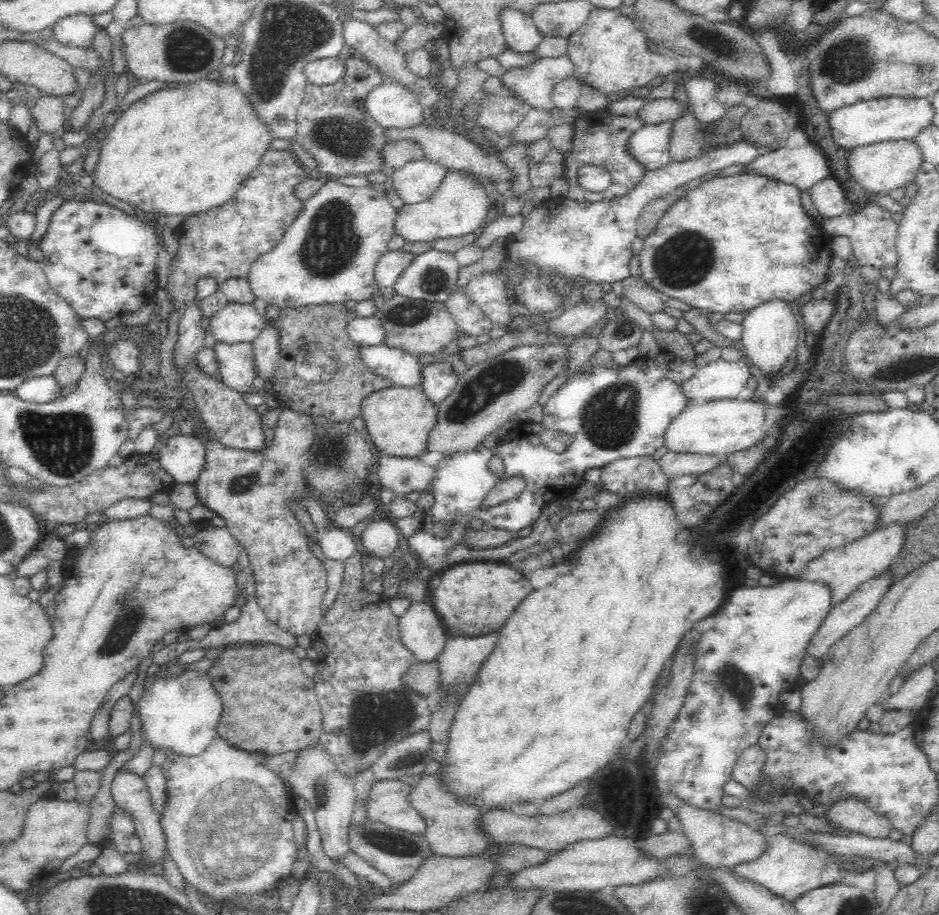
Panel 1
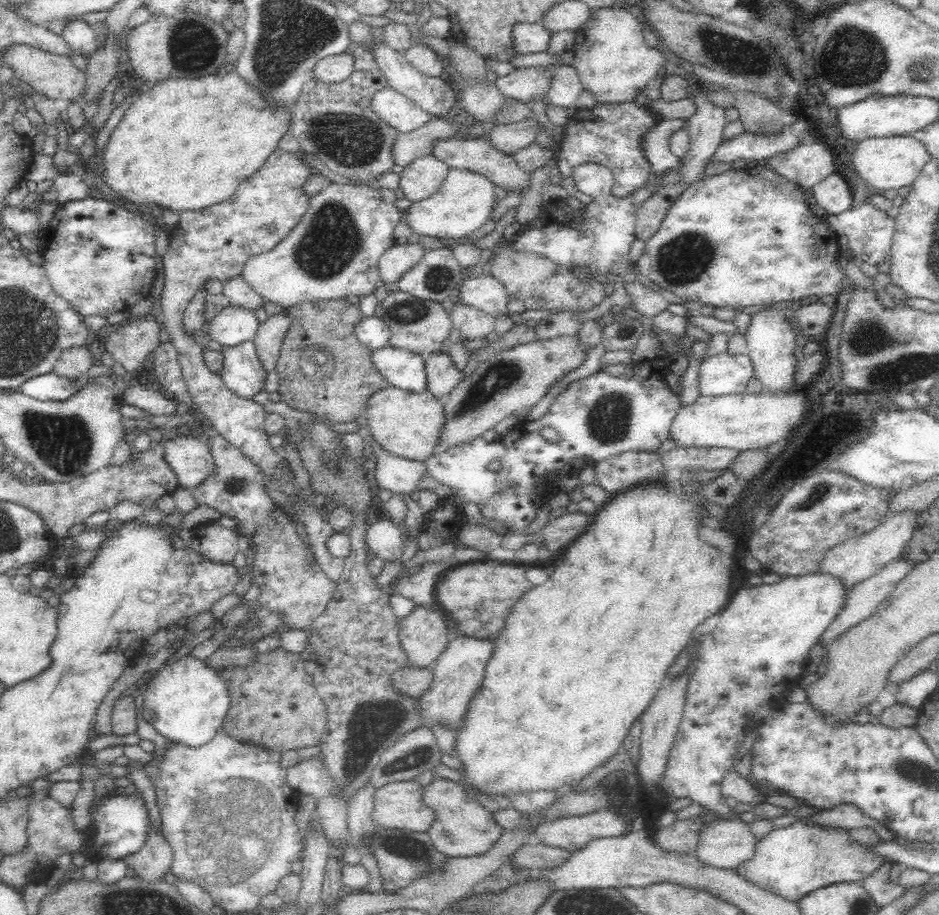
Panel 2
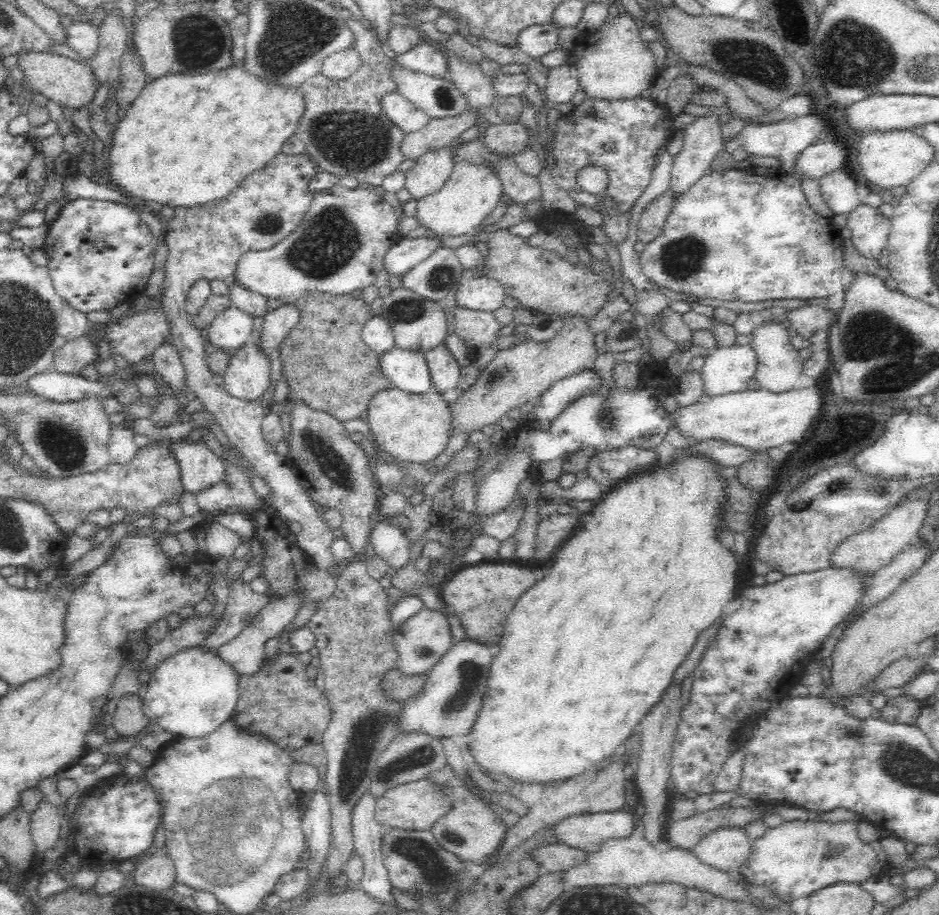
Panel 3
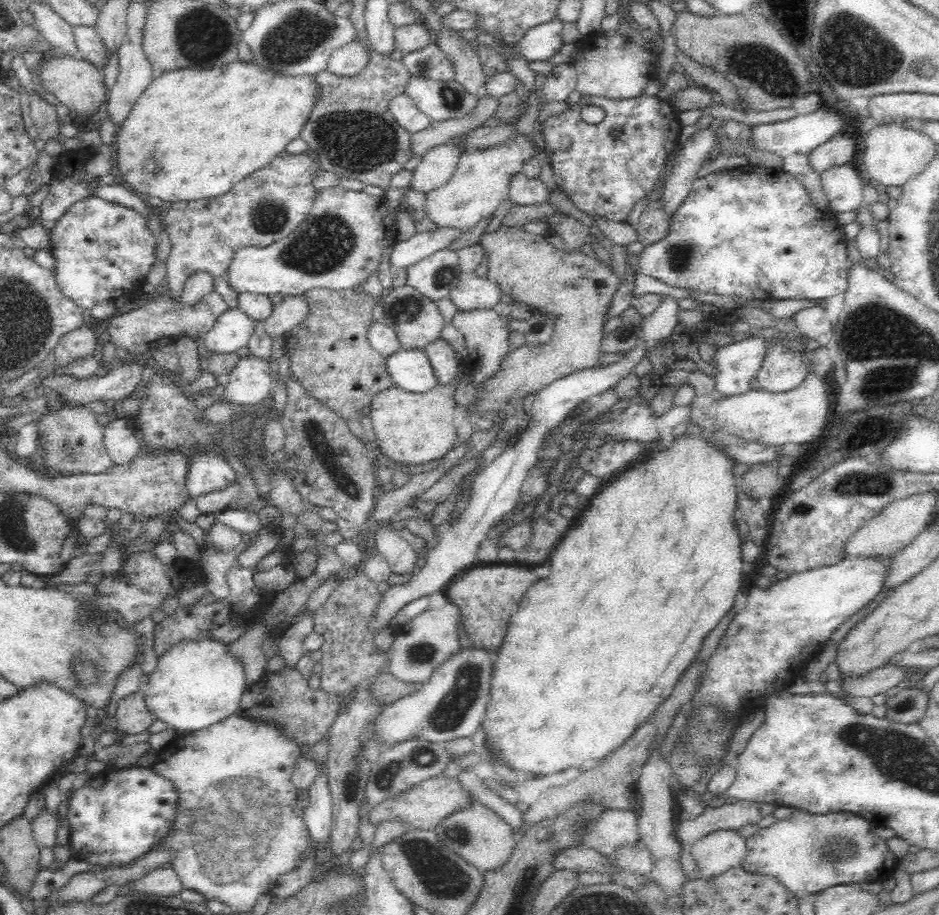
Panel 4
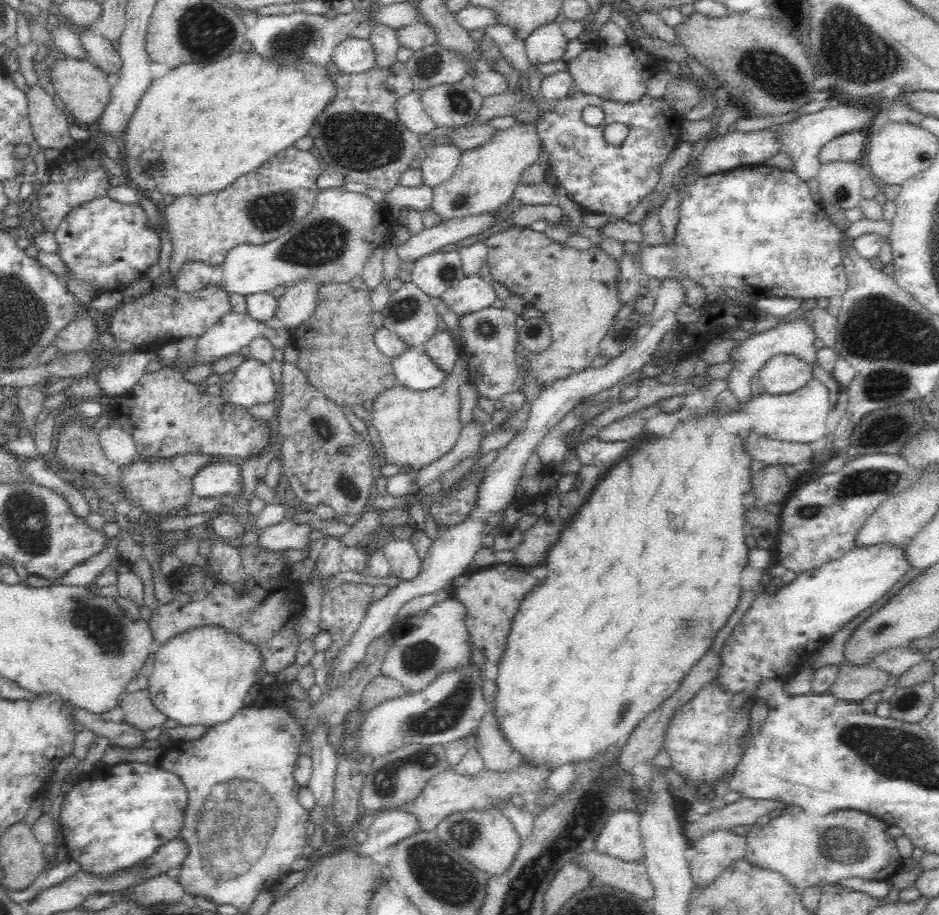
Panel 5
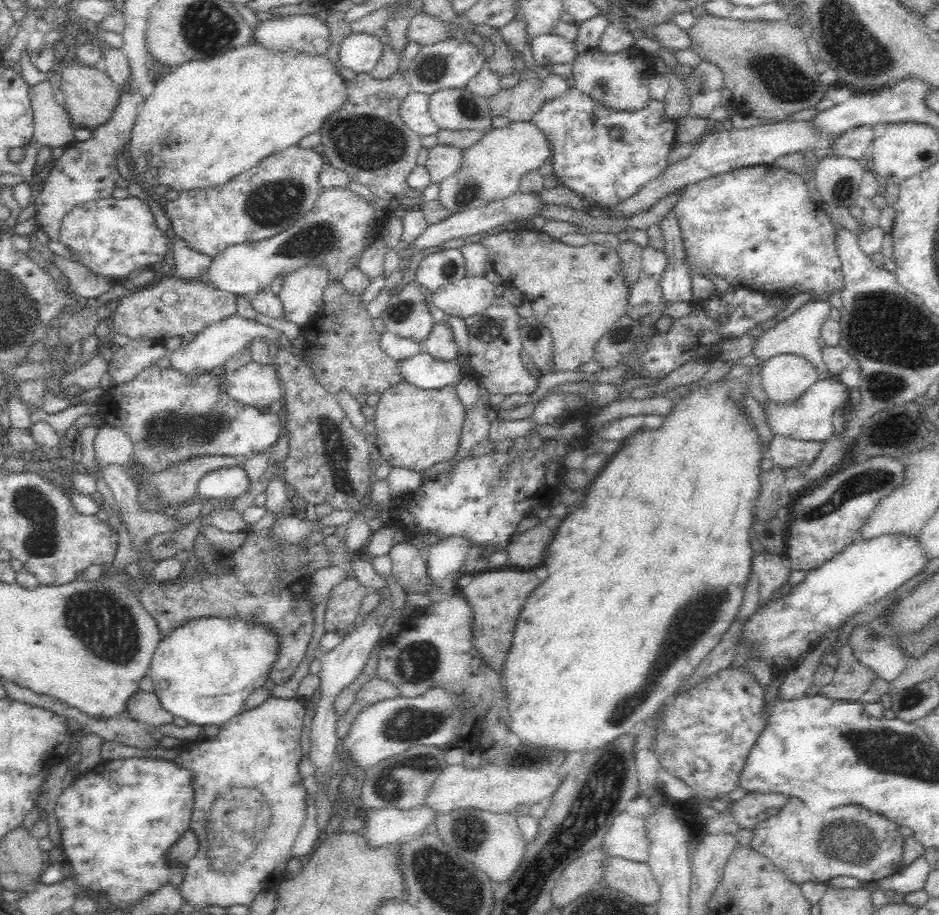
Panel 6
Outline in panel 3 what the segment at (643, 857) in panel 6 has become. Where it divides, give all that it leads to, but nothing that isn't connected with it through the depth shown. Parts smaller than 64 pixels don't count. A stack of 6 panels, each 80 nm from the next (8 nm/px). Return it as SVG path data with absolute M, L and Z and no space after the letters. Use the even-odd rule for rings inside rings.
M622 810L582 813L559 820L555 836L566 846L591 853L596 852L605 840L630 836L636 823L632 814Z

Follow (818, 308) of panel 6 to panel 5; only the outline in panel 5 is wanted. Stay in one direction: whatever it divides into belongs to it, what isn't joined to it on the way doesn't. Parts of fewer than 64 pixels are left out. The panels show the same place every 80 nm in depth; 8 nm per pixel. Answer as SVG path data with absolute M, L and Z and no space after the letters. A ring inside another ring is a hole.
M803 314L791 323L778 324L769 330L754 333L748 339L743 340L736 350L732 350L729 361L732 362L733 367L727 375L726 387L732 391L732 394L738 398L739 402L746 402L751 399L752 389L750 385L752 378L762 368L762 365L774 355L794 355L809 363L812 367L813 376L826 385L830 400L836 402L842 386L832 376L831 372L826 372L817 365L816 355L818 352L814 347L814 340L816 340L817 336L814 334L812 325L811 320L807 320L805 314Z

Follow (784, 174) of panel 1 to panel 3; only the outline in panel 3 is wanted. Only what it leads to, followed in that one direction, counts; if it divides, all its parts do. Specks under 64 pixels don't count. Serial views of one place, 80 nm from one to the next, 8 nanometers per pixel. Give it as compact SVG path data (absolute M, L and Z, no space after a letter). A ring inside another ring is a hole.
M820 140L799 152L795 170L808 178L819 180L822 176L842 169L846 146L842 142Z

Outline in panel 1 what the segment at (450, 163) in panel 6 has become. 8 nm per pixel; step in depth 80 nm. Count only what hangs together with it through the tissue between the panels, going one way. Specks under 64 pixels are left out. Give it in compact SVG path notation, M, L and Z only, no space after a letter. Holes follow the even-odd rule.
M426 158L413 160L395 169L391 176L392 188L404 205L420 203L433 196L447 170Z

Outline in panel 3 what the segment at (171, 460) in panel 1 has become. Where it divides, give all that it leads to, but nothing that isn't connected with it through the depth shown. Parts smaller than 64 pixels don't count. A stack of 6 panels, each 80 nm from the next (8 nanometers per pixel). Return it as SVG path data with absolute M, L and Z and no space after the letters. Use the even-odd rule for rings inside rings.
M187 439L171 441L169 451L180 467L185 491L196 494L226 476L223 460L203 442Z

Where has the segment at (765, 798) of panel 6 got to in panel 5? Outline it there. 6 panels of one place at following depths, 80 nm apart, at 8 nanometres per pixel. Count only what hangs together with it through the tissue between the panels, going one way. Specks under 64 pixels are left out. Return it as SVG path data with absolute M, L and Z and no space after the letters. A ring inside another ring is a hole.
M740 797L736 802L720 809L711 809L697 822L683 823L684 836L691 843L705 833L716 829L729 829L736 826L752 826L758 818L768 815L771 810L783 808L779 800L762 800Z

